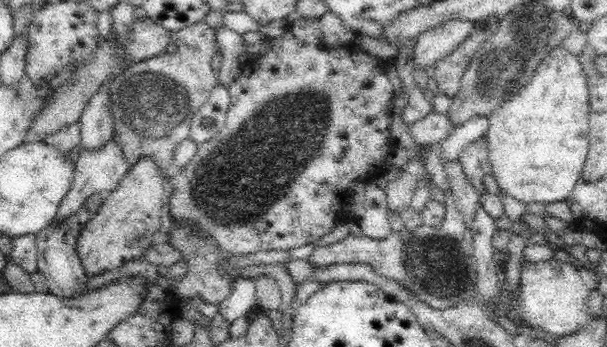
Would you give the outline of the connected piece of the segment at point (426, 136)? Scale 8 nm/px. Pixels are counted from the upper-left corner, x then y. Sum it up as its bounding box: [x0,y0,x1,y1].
[408,112,455,145]

